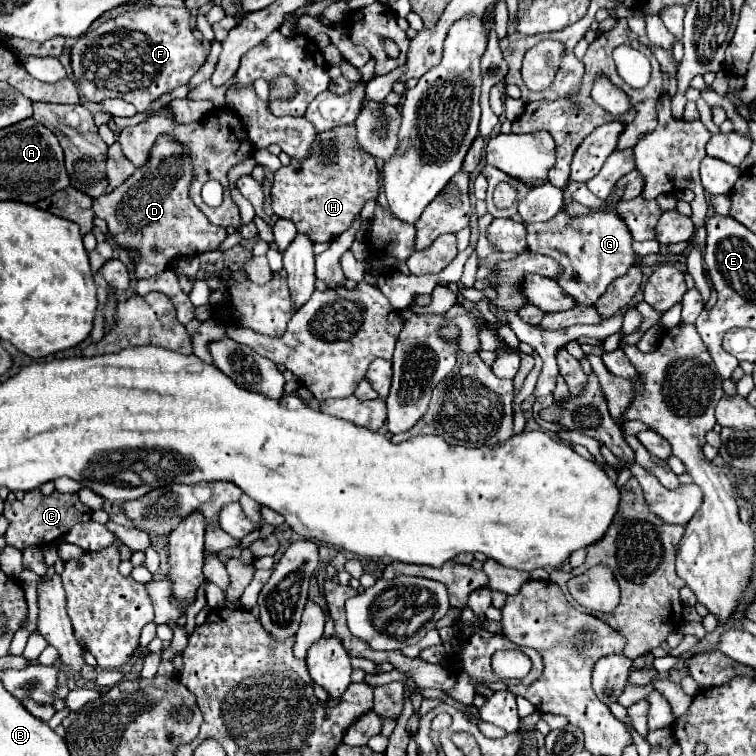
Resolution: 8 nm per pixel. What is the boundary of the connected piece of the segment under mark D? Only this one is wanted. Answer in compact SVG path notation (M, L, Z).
M160 136L152 148L150 160L134 172L112 194L94 198L94 214L106 220L112 234L112 242L124 248L138 248L140 260L136 260L136 276L152 278L166 270L174 260L196 256L216 250L228 236L226 228L214 226L188 198L188 186L192 180L192 160L186 148Z

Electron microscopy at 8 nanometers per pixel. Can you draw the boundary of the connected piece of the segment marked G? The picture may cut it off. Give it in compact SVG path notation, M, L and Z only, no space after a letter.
M612 188L604 206L592 208L588 216L568 216L568 212L560 210L552 220L528 224L528 250L540 252L544 256L554 258L562 268L562 276L556 280L568 296L572 296L578 304L592 306L612 284L612 280L624 276L628 268L636 264L632 250L632 234L624 220L620 220L616 206L622 200L622 190Z

